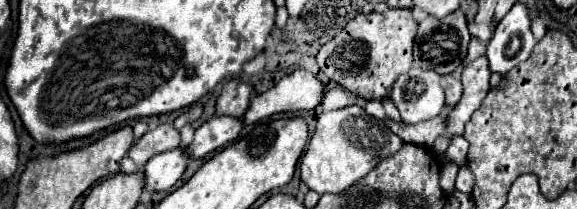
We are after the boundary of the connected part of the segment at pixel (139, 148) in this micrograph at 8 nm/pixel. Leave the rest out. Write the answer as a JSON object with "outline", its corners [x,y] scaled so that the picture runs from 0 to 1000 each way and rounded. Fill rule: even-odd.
{"outline":[[[281,593],[267,622],[256,622],[236,689],[229,689],[222,746],[246,804],[263,746],[308,699],[312,699],[308,622],[302,622],[298,593]]]}

